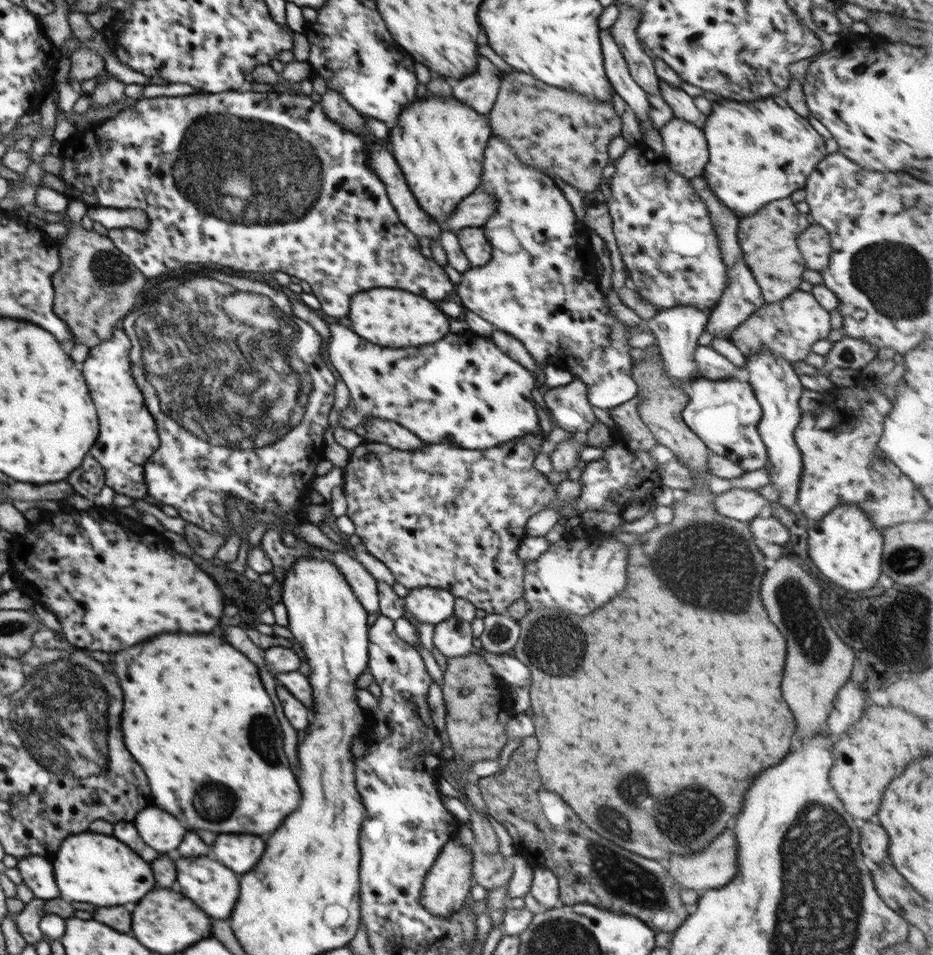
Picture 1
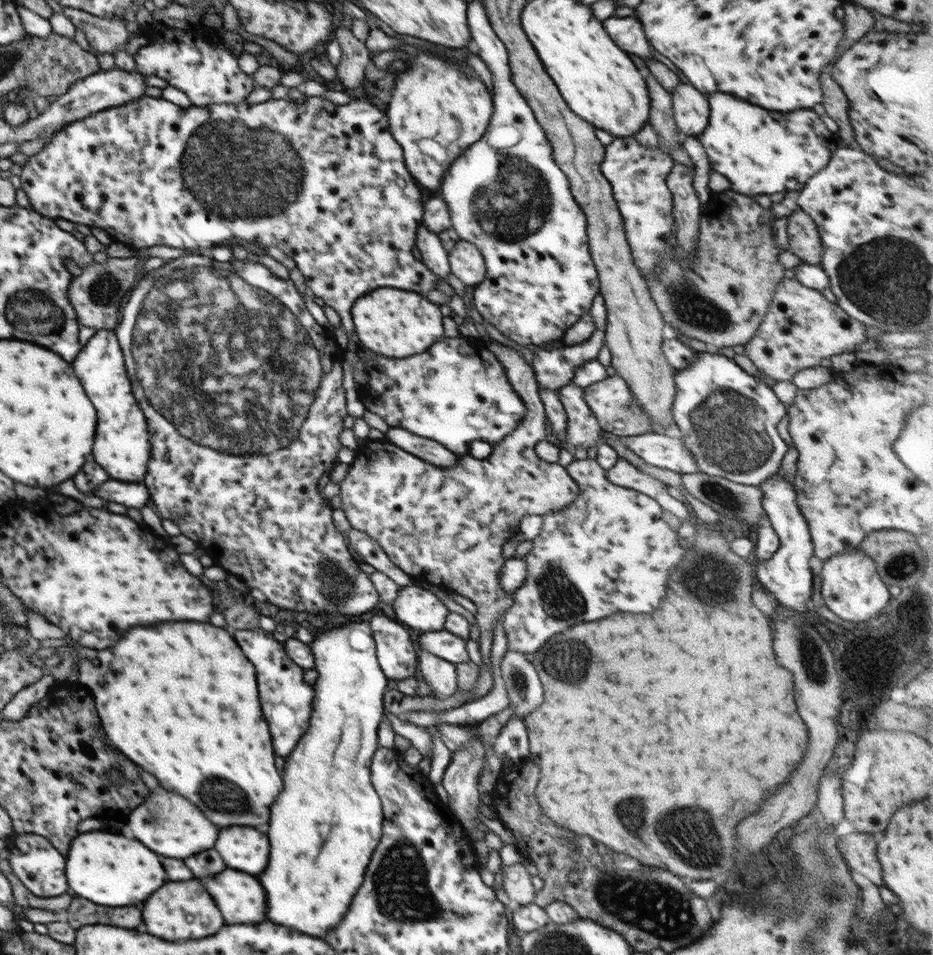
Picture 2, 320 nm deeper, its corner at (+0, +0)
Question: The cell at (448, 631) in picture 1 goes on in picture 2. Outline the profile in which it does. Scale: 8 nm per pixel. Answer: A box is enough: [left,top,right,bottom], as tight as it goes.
[417,650,459,698]

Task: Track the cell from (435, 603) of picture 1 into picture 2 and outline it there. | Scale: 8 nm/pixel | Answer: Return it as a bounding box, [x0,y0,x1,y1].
[391,585,450,633]

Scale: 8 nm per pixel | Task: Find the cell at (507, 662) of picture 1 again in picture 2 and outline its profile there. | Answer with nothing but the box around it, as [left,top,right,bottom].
[415,629,470,665]

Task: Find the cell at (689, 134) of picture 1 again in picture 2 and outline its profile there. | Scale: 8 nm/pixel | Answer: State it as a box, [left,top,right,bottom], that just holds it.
[671,83,710,135]

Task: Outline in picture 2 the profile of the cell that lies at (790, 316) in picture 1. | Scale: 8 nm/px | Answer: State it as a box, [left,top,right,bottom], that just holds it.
[745,277,866,381]

